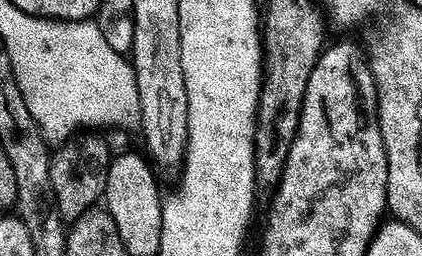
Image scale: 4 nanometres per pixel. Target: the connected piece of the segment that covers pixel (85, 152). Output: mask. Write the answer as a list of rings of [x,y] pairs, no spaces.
[[[83,133],[62,144],[51,156],[51,184],[64,223],[75,223],[104,202],[109,185],[113,150],[99,133]]]

